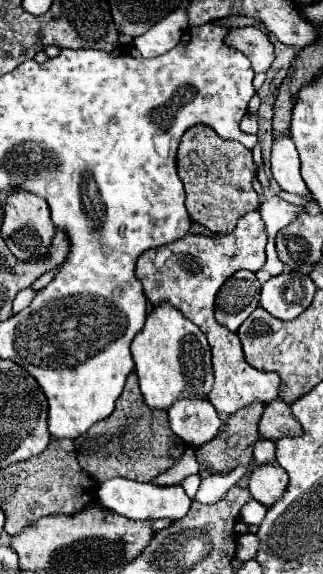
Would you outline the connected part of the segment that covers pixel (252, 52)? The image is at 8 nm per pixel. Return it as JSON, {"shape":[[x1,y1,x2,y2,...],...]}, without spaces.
{"shape":[[258,26,230,28,224,42,230,48,240,50,252,62,254,72,266,72,274,60,274,46,268,40,266,32]]}

